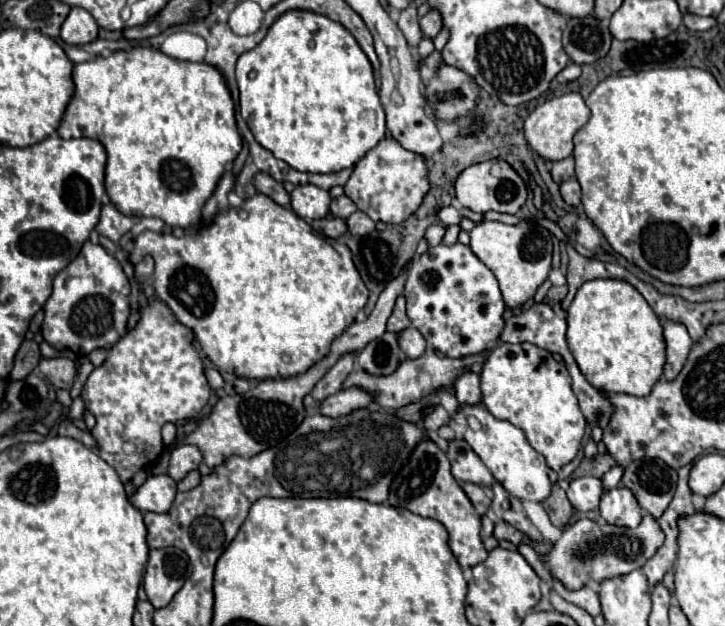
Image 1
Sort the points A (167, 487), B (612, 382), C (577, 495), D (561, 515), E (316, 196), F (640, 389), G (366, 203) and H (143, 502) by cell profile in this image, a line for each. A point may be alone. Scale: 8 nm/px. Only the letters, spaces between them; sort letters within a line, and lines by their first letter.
A H
B F
C
D
E
G

